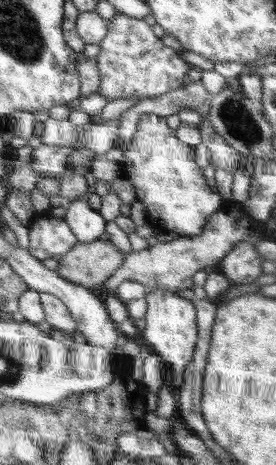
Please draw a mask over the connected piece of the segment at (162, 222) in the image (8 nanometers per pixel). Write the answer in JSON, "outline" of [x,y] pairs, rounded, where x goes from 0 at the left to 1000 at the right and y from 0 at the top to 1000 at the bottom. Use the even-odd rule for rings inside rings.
{"outline":[[[511,245],[471,312],[435,348],[457,383],[522,439],[547,482],[616,508],[714,505],[750,473],[812,447],[808,428],[768,413],[714,348],[710,314],[656,305],[605,271],[605,252]]]}

